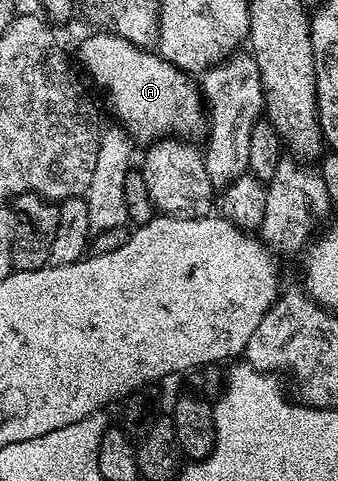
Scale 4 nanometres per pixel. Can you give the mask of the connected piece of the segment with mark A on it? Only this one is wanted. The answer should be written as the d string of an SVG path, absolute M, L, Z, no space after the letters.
M112 33L93 35L89 43L81 47L81 63L89 67L89 75L105 90L113 111L117 114L116 122L129 132L129 138L138 144L148 145L158 137L193 137L203 131L203 96L200 90L185 83L186 76L178 72L166 59L152 57L147 49L138 49L133 43L126 43Z

